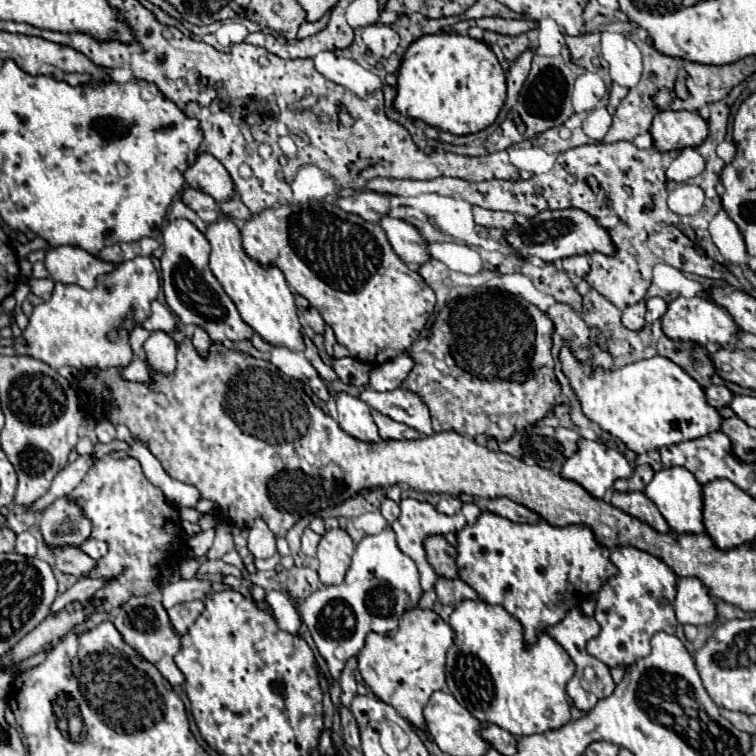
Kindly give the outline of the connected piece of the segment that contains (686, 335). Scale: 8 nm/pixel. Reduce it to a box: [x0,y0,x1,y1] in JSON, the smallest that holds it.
[661,298,739,346]

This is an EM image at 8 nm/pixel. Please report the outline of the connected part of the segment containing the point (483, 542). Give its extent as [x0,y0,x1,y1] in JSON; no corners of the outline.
[457,512,615,644]

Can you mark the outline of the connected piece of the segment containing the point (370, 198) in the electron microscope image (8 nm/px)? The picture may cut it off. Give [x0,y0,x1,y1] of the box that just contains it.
[335,192,389,222]

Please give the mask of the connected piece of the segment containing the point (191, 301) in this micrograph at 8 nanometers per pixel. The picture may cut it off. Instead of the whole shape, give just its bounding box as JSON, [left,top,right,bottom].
[161,220,253,342]

